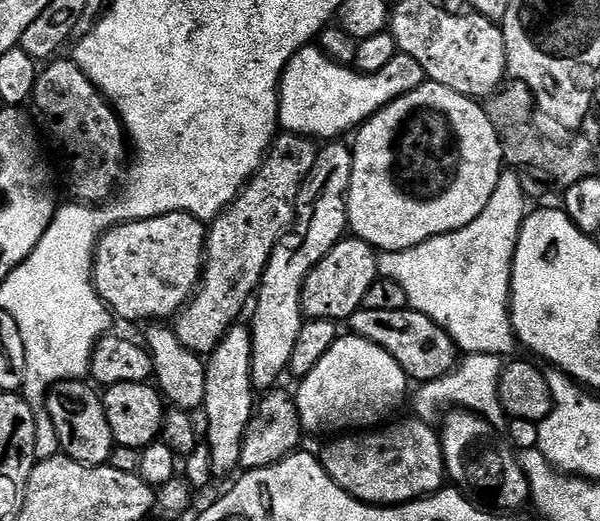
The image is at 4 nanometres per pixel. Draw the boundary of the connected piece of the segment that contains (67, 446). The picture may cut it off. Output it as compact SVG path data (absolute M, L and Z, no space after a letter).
M86 379L62 380L60 384L52 384L47 393L45 411L53 422L53 430L57 430L62 455L98 468L110 461L111 451L117 445L113 430L109 430L109 418L105 418L103 397L94 390L96 391Z

